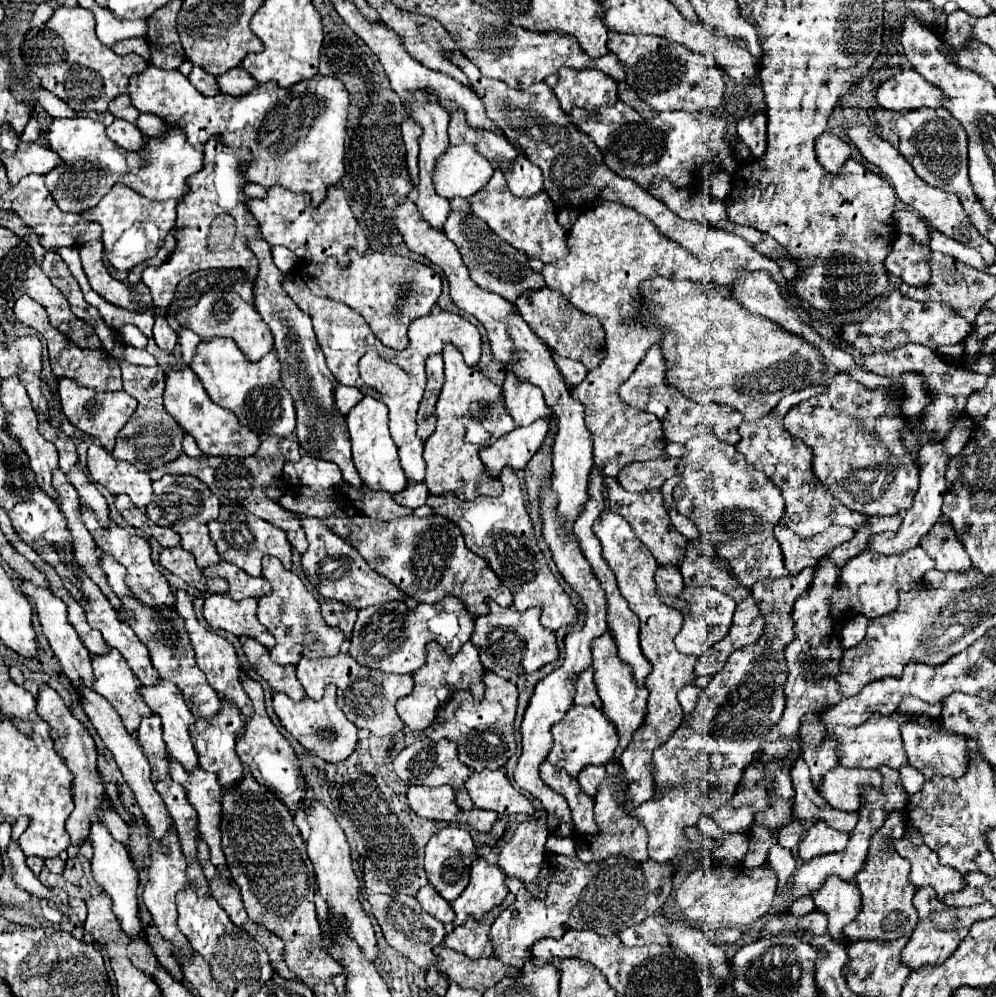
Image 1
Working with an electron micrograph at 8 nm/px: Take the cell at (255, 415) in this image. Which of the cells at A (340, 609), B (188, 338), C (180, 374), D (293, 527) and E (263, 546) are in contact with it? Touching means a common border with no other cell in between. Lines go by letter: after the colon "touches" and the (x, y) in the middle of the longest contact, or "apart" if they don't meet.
A: apart
B: touches (195, 352)
C: touches (223, 407)
D: touches (277, 436)
E: apart

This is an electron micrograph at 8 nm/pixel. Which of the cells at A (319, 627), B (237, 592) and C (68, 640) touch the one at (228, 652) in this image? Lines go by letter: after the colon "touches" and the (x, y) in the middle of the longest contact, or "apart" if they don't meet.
A: apart
B: apart
C: apart

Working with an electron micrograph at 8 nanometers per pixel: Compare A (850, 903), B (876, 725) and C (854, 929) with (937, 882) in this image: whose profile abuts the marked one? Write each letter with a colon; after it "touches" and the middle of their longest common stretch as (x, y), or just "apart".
A: apart
B: apart
C: touches (907, 860)

